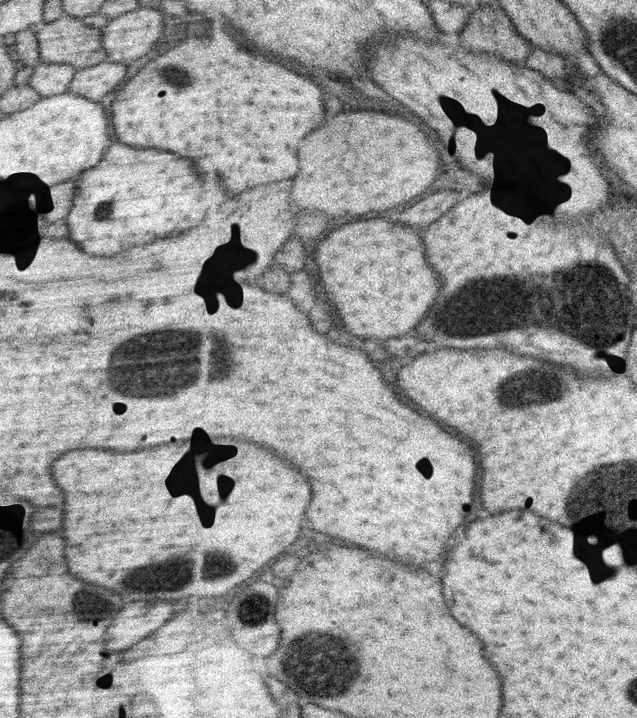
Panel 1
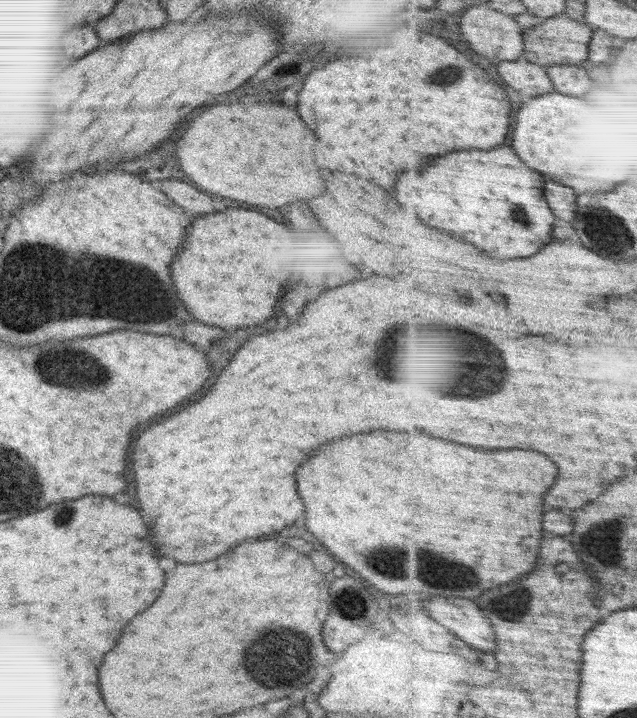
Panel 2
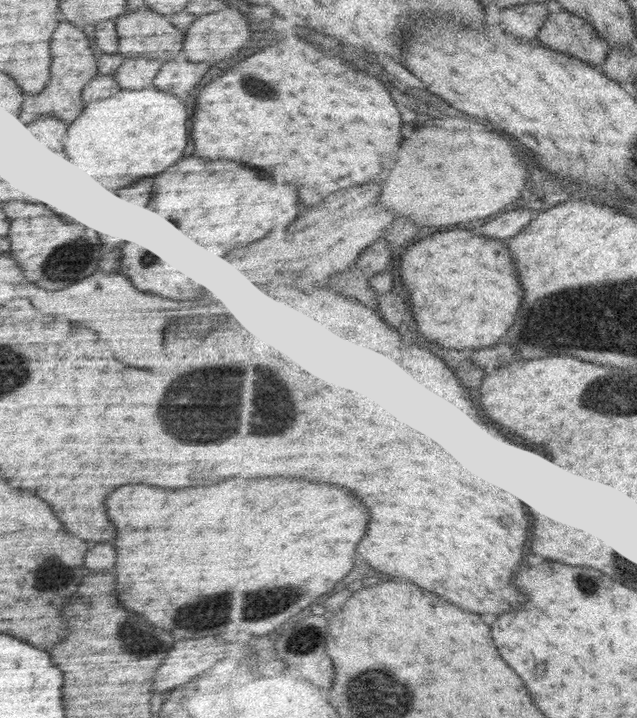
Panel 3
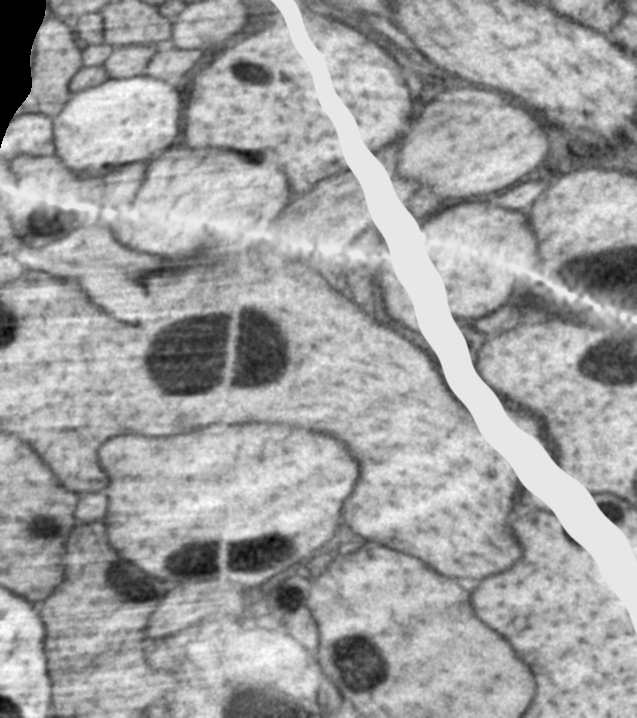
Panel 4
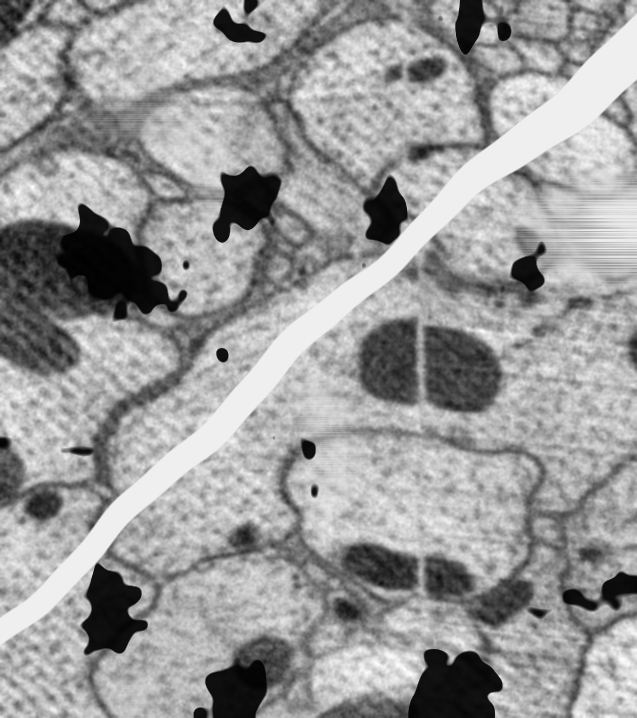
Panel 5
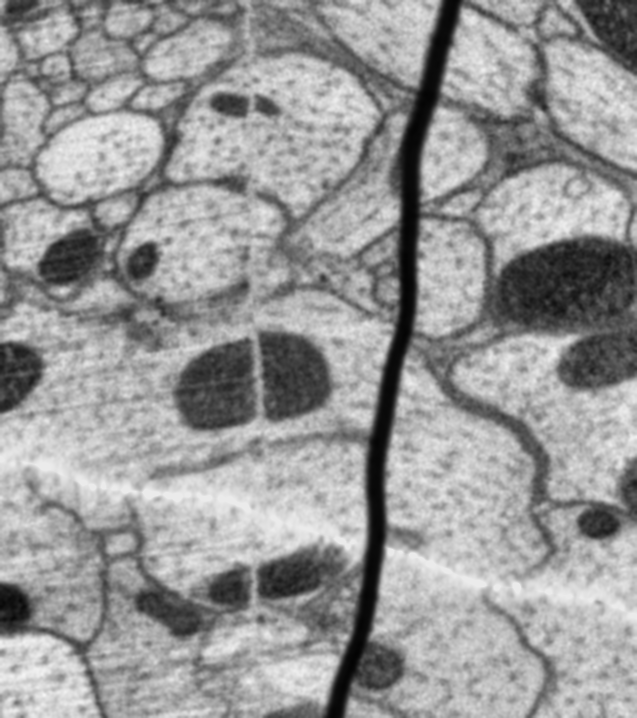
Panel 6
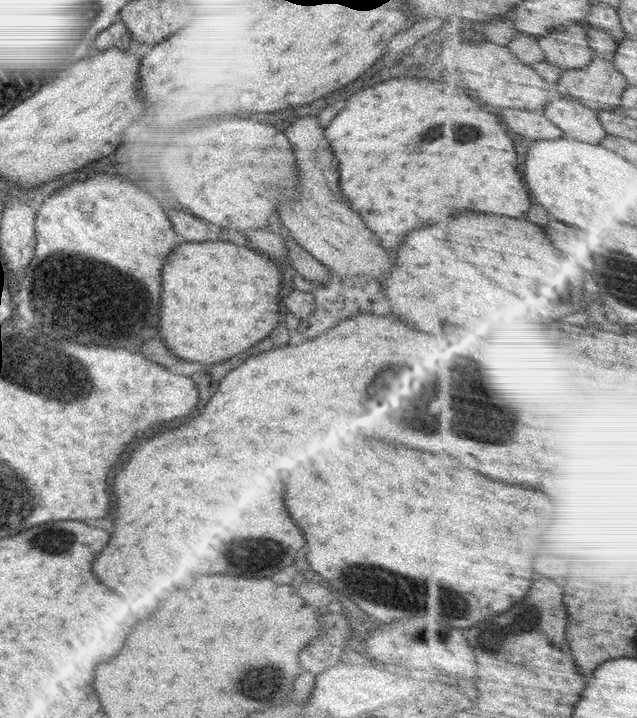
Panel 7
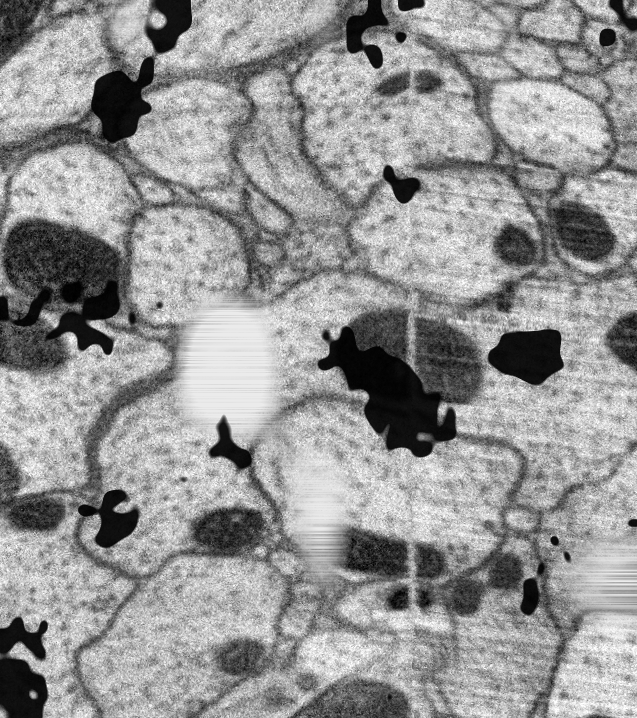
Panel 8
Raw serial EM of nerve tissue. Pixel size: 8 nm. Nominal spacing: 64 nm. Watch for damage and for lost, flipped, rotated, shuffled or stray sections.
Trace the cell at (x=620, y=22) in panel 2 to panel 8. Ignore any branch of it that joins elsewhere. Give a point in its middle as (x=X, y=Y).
(x=601, y=0)

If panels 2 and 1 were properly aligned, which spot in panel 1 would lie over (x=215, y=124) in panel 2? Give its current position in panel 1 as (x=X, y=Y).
(x=410, y=134)

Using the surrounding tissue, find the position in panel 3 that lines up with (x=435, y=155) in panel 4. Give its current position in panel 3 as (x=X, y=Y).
(x=427, y=182)

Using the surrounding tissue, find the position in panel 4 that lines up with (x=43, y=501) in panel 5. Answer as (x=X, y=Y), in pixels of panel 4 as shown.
(x=614, y=509)

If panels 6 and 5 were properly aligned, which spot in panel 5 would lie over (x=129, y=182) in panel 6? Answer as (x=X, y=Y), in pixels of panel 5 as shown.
(x=543, y=170)

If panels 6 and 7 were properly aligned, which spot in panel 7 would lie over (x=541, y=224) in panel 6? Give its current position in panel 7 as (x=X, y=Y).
(x=118, y=245)

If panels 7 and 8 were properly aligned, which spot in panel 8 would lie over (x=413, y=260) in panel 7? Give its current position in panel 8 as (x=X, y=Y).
(x=385, y=211)

